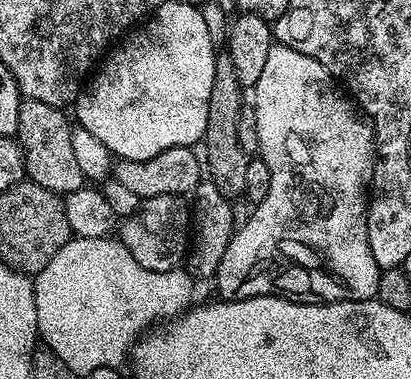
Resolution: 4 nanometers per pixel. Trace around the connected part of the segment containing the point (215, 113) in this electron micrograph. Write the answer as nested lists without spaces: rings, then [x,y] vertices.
[[[227,51],[218,52],[215,67],[215,83],[211,85],[211,99],[207,107],[207,127],[205,128],[204,142],[207,147],[207,173],[219,187],[219,191],[230,199],[240,198],[244,194],[243,182],[246,181],[247,163],[251,160],[250,154],[239,147],[238,121],[243,102],[243,86],[238,83],[231,67],[231,55]]]

